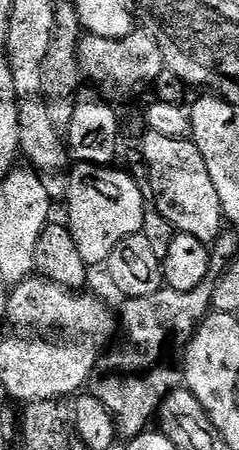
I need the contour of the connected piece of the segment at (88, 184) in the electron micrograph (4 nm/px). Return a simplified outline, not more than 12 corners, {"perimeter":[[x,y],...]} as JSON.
{"perimeter":[[113,165],[70,172],[65,221],[87,267],[143,233],[147,195]]}

